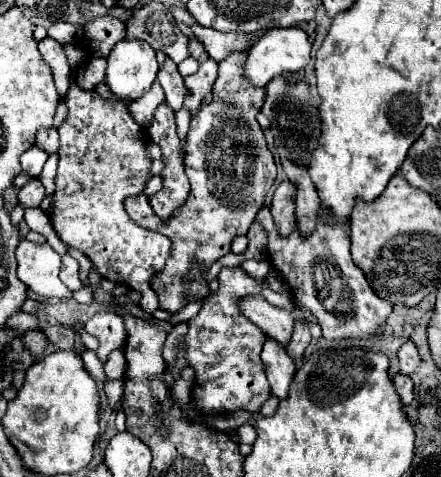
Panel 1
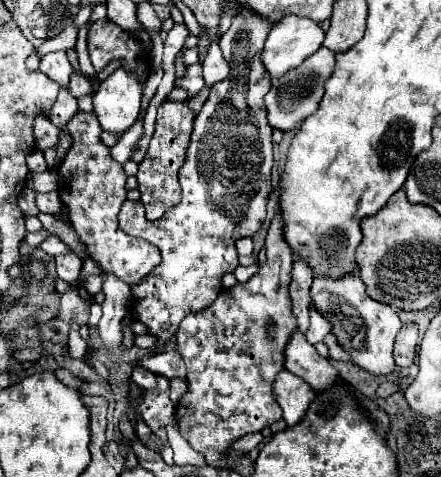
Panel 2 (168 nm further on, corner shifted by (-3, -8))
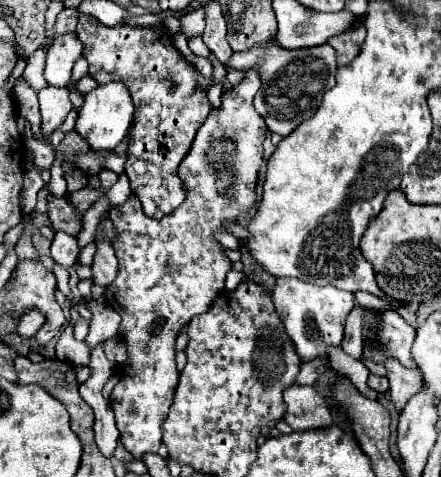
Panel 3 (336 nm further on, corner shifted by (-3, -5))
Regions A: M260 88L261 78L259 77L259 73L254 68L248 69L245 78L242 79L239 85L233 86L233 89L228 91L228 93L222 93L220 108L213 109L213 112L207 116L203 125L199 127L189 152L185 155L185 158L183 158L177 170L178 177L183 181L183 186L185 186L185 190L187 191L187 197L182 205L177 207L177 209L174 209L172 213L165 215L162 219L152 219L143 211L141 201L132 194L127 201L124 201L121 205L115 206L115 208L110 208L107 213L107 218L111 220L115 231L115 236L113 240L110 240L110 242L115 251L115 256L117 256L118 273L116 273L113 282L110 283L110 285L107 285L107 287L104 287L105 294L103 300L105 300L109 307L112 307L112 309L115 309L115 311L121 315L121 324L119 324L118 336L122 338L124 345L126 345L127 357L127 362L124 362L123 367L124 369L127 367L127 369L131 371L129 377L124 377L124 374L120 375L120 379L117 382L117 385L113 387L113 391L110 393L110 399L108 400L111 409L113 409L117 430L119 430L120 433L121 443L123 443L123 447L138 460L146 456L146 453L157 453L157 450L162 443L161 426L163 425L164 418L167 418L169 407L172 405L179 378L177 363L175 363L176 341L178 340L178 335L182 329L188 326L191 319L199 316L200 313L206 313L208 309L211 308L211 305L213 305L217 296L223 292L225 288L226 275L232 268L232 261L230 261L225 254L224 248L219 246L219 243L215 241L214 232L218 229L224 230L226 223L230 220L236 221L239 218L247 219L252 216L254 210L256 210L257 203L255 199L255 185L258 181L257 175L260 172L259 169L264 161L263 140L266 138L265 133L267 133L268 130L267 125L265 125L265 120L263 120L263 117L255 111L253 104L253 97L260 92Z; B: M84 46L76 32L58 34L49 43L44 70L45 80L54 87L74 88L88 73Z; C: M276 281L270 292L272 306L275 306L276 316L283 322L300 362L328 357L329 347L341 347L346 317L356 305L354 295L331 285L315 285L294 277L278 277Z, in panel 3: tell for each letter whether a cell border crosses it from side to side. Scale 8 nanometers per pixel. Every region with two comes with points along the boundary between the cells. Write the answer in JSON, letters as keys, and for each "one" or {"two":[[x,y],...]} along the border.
{"A":"one","B":{"two":[[82,56],[72,65],[70,78],[66,86]]},"C":"one"}

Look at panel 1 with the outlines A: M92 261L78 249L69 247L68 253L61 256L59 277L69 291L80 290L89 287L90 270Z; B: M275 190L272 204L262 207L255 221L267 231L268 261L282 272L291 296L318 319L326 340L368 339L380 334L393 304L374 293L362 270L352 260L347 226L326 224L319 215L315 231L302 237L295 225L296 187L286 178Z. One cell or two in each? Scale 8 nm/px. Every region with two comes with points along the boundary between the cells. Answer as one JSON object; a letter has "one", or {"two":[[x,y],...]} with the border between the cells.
{"A":{"two":[[67,253],[78,263],[78,276],[83,286]]},"B":{"two":[[269,207],[275,230],[280,235],[286,236],[295,229]]}}

